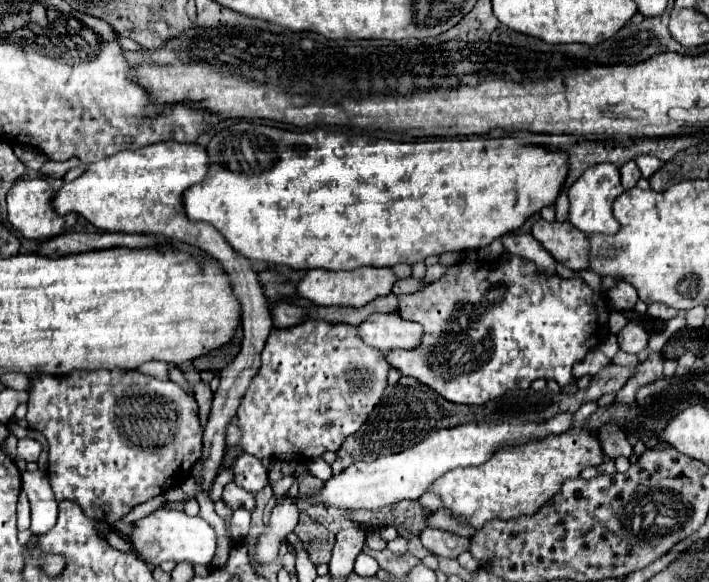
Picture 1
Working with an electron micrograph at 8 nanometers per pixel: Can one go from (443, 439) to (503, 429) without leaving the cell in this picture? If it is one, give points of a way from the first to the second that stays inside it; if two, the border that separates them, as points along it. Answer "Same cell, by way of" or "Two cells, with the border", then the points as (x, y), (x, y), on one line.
Same cell, by way of (447, 443)

